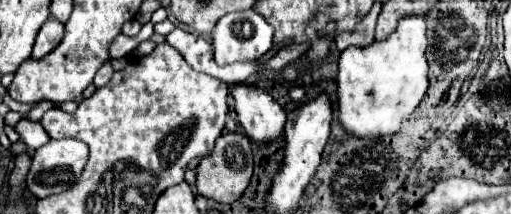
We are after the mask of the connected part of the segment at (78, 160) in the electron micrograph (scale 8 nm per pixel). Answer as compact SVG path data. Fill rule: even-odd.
M75 138L49 140L45 146L35 150L35 154L33 154L33 164L31 164L29 174L27 174L29 192L37 198L65 192L67 188L71 188L79 180L87 160L89 160L89 148L81 140L75 140Z

